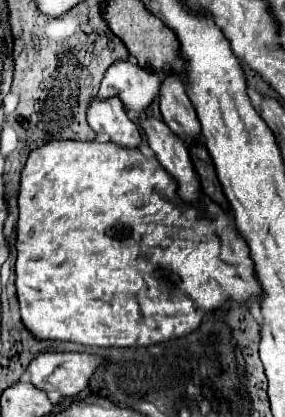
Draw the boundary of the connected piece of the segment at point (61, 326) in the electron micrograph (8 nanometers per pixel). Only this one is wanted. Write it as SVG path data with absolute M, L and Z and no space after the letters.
M50 141L34 149L22 171L22 185L18 195L20 219L16 237L16 289L20 301L20 313L24 327L38 339L58 339L72 341L92 347L148 347L154 343L180 339L200 327L206 313L220 309L228 299L240 305L250 305L250 301L260 301L262 285L254 271L254 261L246 239L238 233L232 223L232 213L214 203L208 195L200 193L198 207L186 203L178 193L178 183L168 175L168 171L158 163L156 157L144 157L140 149L120 147L116 143L98 141Z

